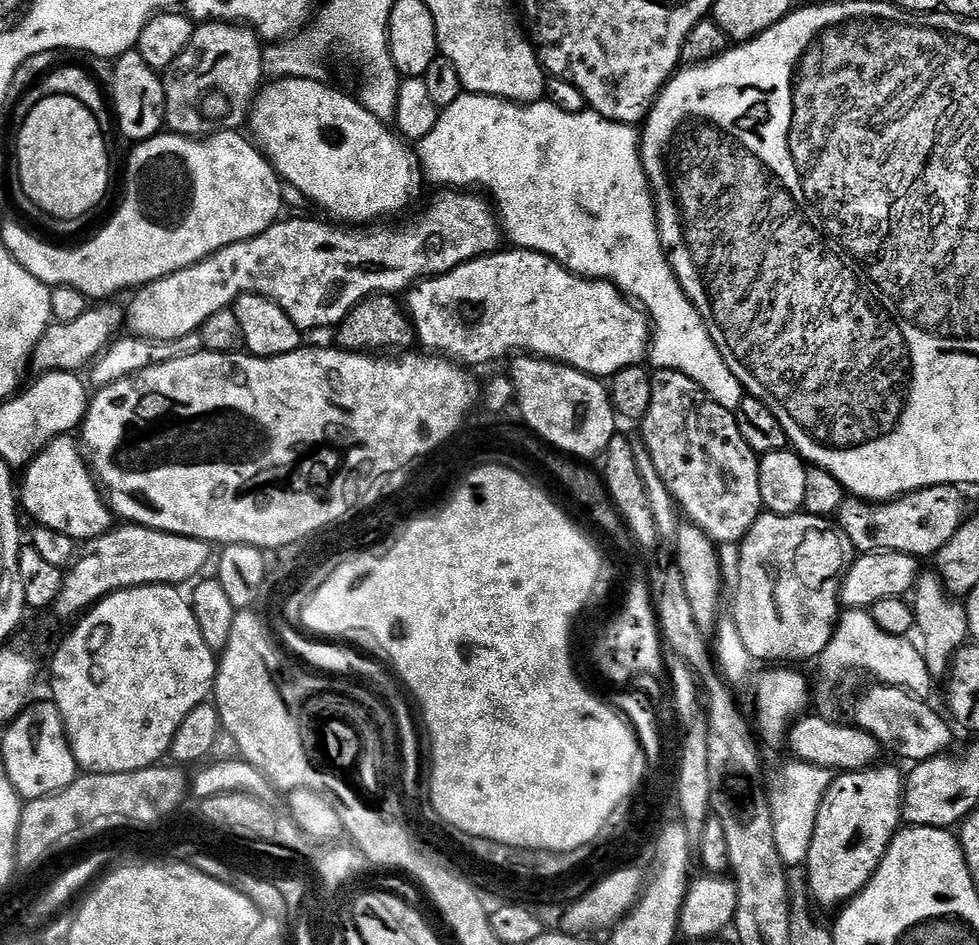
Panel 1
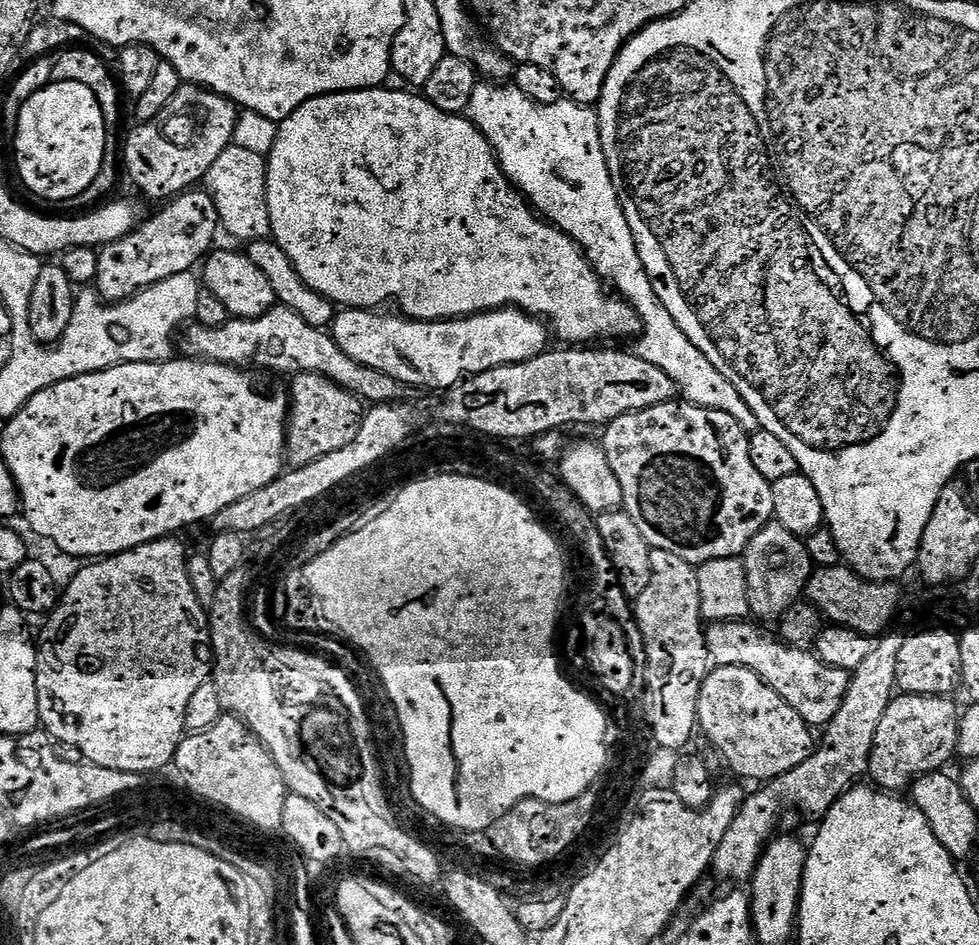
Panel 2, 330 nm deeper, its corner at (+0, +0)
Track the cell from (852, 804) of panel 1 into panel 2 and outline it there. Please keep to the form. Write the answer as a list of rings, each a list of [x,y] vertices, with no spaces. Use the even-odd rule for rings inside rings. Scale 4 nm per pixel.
[[[897,695],[886,706],[878,734],[874,734],[868,758],[867,775],[880,790],[911,789],[913,783],[930,772],[943,769],[948,759],[956,756],[961,713],[956,712],[955,699],[946,696]]]

